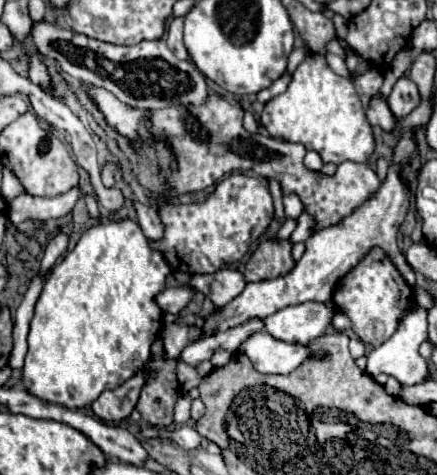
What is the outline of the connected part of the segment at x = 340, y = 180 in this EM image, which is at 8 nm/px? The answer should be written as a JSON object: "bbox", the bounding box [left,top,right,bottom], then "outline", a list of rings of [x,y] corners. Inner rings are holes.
{"bbox":[89,87,381,231],"outline":[[[89,87],[89,95],[119,133],[131,139],[147,139],[151,133],[171,139],[171,147],[179,159],[179,169],[171,175],[171,195],[201,191],[217,183],[223,175],[227,175],[233,169],[253,171],[265,179],[275,179],[281,185],[283,195],[297,195],[303,203],[303,211],[315,219],[313,231],[319,231],[341,223],[343,217],[359,209],[381,187],[375,171],[367,163],[345,161],[337,167],[333,175],[325,175],[321,171],[311,171],[303,165],[305,147],[301,143],[289,143],[283,139],[265,137],[261,133],[255,133],[253,143],[253,135],[243,129],[243,109],[231,105],[215,93],[209,95],[203,107],[167,107],[163,111],[153,113],[127,107],[125,103],[119,103],[119,99],[115,99],[109,91],[97,87]],[[153,121],[157,121],[157,127],[153,125]]]}

